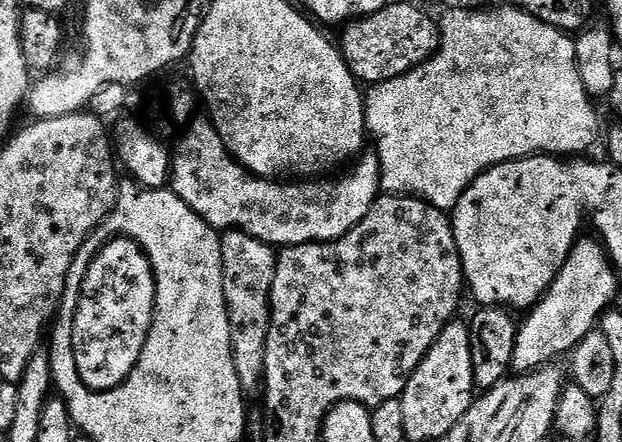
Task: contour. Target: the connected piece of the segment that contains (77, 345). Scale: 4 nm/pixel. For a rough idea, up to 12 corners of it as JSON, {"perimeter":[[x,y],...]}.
{"perimeter":[[110,239],[73,321],[85,386],[112,391],[141,357],[155,274]]}

